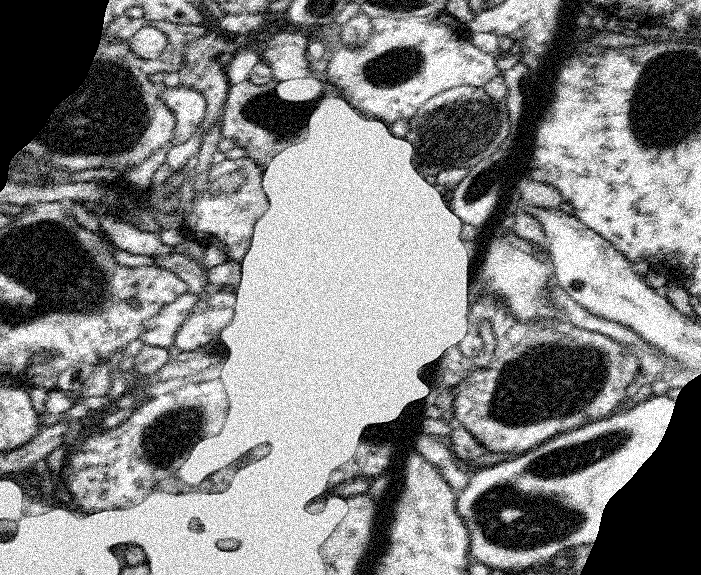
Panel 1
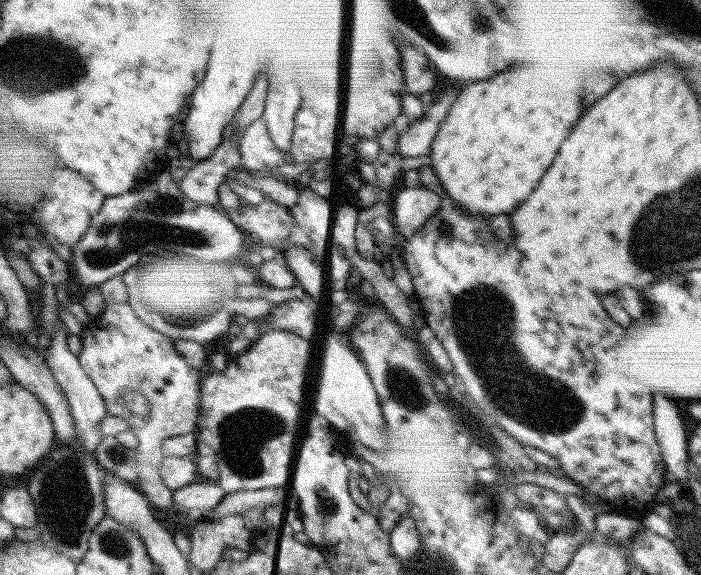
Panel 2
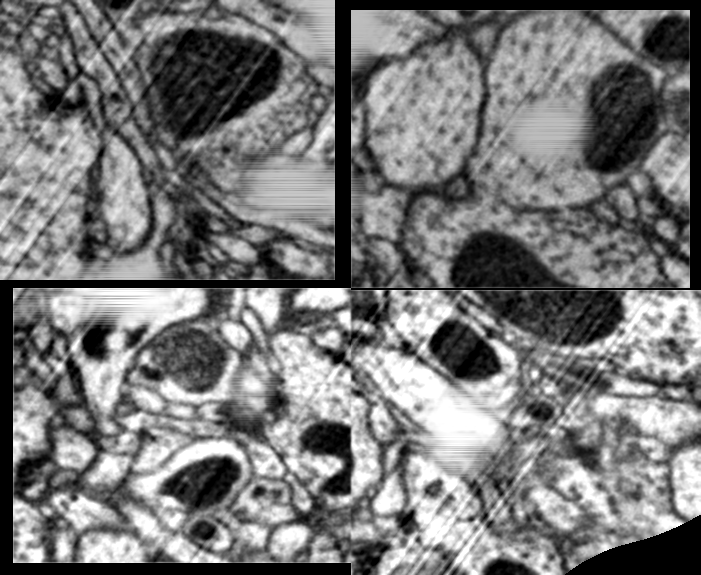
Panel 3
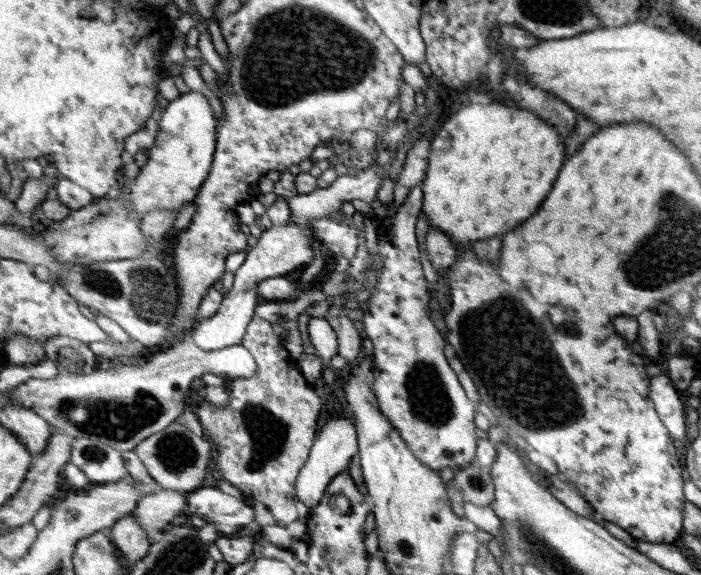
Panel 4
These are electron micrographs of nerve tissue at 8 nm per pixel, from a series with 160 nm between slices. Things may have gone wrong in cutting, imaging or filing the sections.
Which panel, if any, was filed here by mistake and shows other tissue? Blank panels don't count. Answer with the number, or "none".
none

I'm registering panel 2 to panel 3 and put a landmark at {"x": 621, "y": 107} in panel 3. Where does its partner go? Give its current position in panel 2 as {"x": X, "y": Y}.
{"x": 675, "y": 230}

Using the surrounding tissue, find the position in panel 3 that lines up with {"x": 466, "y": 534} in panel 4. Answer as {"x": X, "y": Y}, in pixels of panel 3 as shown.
{"x": 557, "y": 466}

